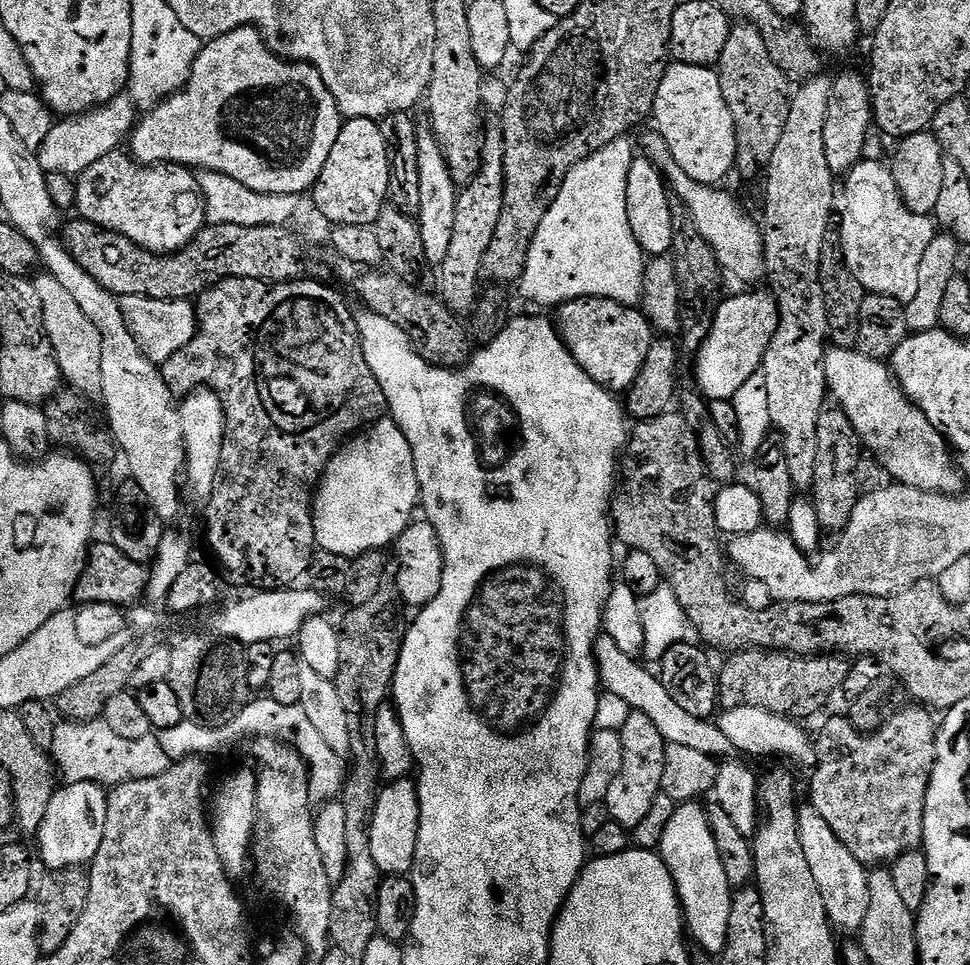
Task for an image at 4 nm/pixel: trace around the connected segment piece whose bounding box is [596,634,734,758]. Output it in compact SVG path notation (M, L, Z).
M601 634L596 640L596 669L600 671L600 682L603 691L609 696L622 698L633 712L646 714L656 726L662 738L668 744L690 746L690 750L699 750L713 758L728 758L733 755L734 749L730 738L722 734L719 723L711 719L694 718L694 714L686 714L674 698L670 698L670 690L661 682L655 671L647 672L640 665L641 661L635 656L623 653L614 642L614 638Z

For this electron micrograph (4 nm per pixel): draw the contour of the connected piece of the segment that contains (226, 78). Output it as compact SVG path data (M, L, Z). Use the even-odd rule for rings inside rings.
M239 28L225 36L219 36L217 40L209 40L201 47L198 58L192 67L192 73L188 83L175 92L173 96L151 109L148 116L139 121L132 129L130 137L130 155L139 164L182 164L193 170L206 172L221 172L234 178L236 182L242 182L250 190L258 194L274 194L275 196L300 196L307 193L315 186L316 180L322 174L322 166L326 166L326 158L330 158L330 150L334 150L334 142L338 142L338 134L342 130L344 120L339 105L336 104L334 94L322 80L322 74L313 64L302 64L291 60L283 60L268 49L268 43L264 41L264 35L258 28Z

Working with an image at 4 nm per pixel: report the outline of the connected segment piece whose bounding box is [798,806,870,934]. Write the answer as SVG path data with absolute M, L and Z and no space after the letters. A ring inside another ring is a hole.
M805 806L799 809L799 814L798 834L802 842L802 850L806 854L806 862L810 862L814 882L818 882L818 890L822 890L828 921L833 929L840 931L841 928L844 932L859 933L862 922L866 922L866 910L870 906L869 869L846 848L838 838L838 834L830 830L826 818L822 818L818 810Z

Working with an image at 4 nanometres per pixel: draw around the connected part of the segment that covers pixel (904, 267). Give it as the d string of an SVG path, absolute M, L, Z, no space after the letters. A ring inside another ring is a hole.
M865 158L847 173L848 205L844 208L844 221L840 224L839 247L842 249L842 262L862 282L865 293L886 294L890 298L898 298L902 305L909 304L918 291L918 273L922 267L922 258L926 248L938 234L938 224L932 216L914 214L902 202L902 194L898 194L898 186L894 182L894 174L887 163L879 164L876 160Z

